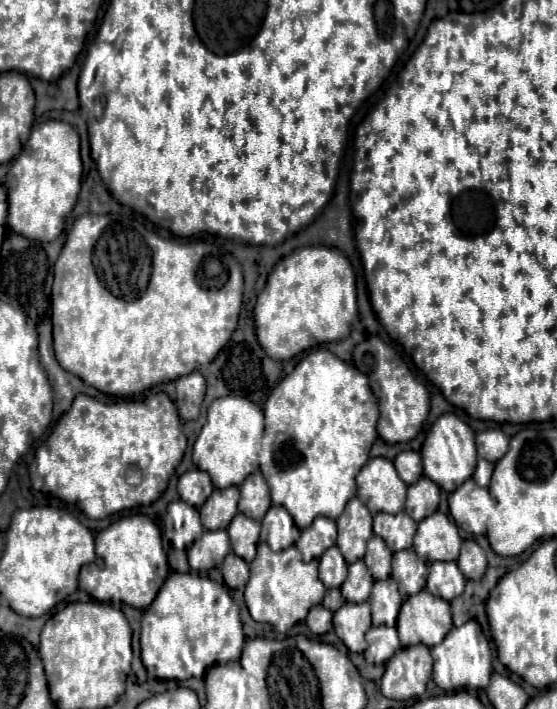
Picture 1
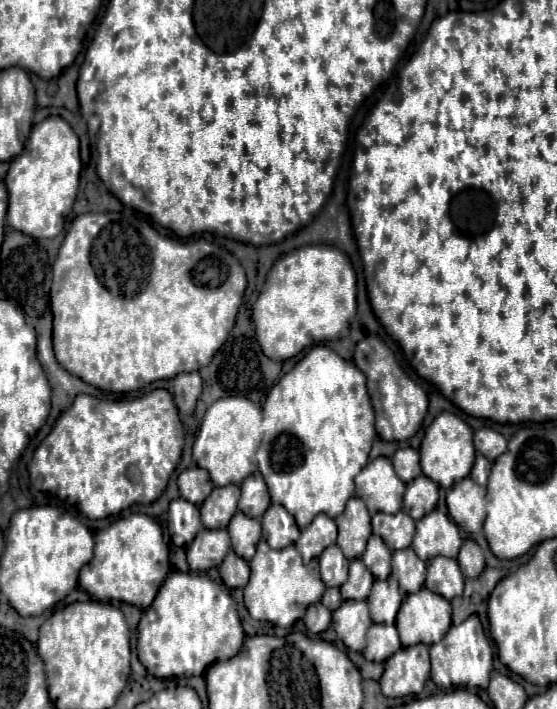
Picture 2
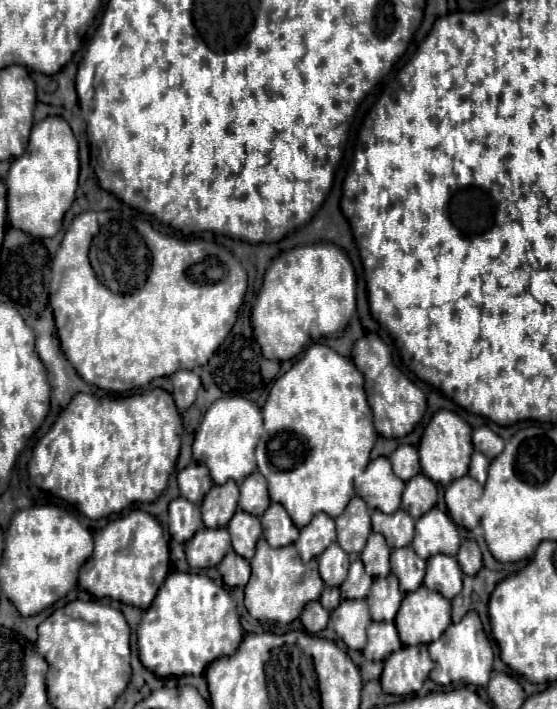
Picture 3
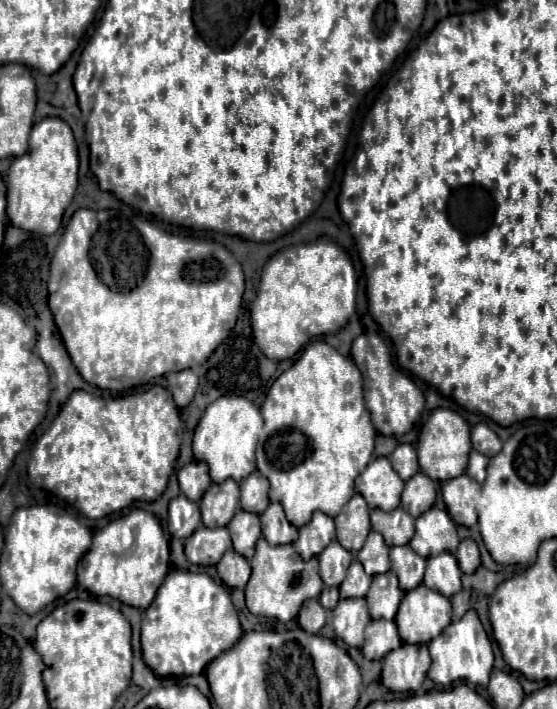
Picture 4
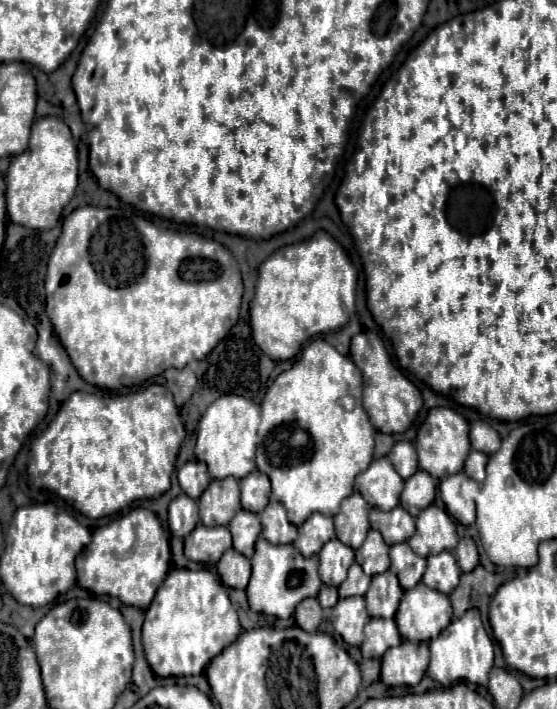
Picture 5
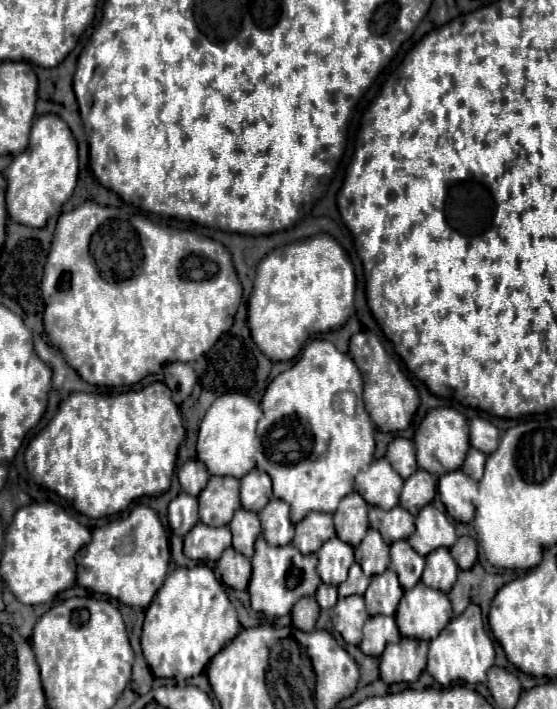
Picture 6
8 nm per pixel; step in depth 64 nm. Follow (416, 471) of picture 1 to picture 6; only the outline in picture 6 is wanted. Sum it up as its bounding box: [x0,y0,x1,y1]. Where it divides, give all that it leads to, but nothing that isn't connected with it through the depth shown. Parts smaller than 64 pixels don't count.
[386,438,418,478]

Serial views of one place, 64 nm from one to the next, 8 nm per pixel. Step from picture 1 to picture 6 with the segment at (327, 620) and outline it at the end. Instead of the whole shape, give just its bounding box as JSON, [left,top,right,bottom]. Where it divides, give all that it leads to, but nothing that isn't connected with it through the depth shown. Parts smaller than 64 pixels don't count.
[292,596,320,632]

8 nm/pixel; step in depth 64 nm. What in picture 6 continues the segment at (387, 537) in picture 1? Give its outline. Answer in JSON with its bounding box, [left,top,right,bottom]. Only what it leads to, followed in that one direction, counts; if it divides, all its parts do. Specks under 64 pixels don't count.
[370,506,414,544]

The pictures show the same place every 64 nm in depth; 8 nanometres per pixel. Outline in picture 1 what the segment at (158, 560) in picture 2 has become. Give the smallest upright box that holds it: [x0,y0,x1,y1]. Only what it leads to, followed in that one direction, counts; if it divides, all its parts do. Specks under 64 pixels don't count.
[79,514,169,608]

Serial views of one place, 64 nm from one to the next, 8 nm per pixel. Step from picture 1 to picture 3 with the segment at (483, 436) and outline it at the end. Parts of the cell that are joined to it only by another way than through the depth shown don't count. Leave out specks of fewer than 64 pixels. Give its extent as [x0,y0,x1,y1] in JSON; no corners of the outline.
[472,426,504,460]

